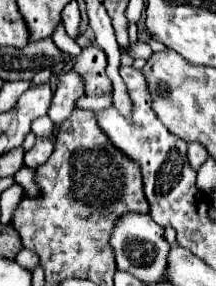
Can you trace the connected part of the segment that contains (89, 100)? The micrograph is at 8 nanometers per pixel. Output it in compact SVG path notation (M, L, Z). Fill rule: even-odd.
M83 95L83 99L77 99L75 103L75 109L89 109L89 111L99 111L99 109L105 109L107 105L111 105L111 95L97 95L97 97L91 97L91 95Z

